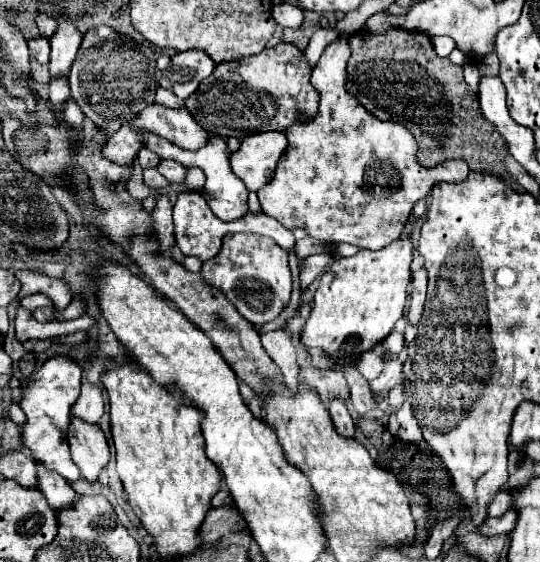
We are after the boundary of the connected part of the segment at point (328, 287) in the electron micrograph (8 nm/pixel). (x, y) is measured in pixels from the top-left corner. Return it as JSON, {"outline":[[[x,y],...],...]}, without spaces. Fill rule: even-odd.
{"outline":[[[411,235],[379,251],[361,249],[353,257],[337,259],[321,277],[313,309],[303,325],[303,345],[323,349],[335,359],[335,369],[351,365],[355,357],[383,341],[403,317],[411,283]]]}

